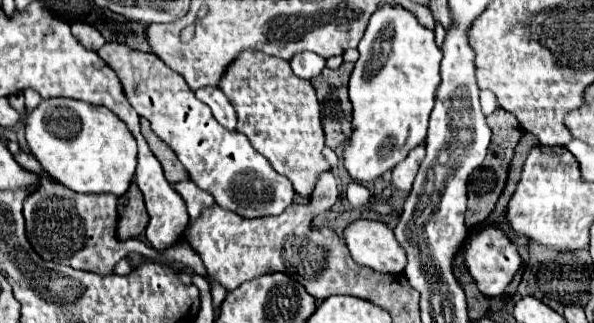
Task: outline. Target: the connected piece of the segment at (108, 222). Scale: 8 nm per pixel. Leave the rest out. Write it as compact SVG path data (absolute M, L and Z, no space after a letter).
M46 175L40 177L42 187L34 191L26 201L24 201L24 219L26 219L26 237L34 251L44 259L44 261L54 261L60 265L68 265L74 269L82 271L92 271L100 275L112 275L114 265L130 255L133 251L156 259L164 263L180 263L184 267L194 269L198 275L208 279L208 273L204 271L200 255L186 243L178 241L174 243L164 257L160 253L154 253L152 247L144 245L139 239L129 239L120 241L116 239L116 221L118 221L118 197L116 195L84 195L84 193L74 193L66 189L64 185L48 179Z

